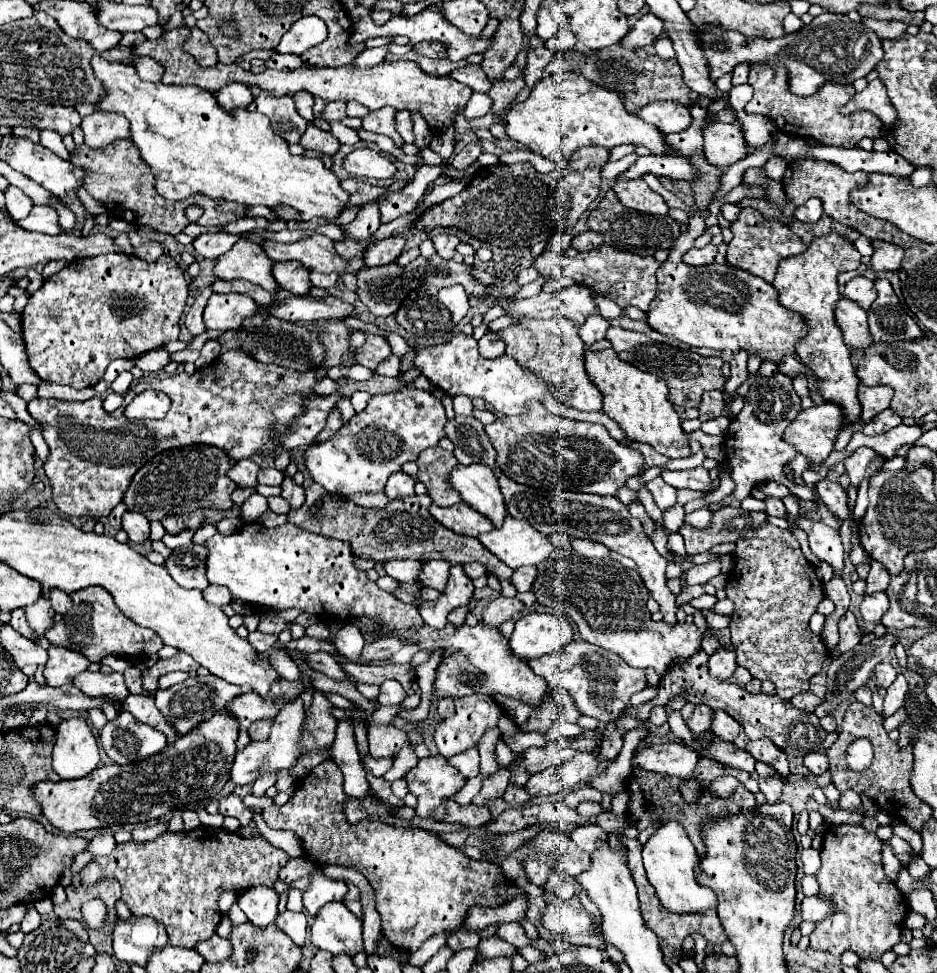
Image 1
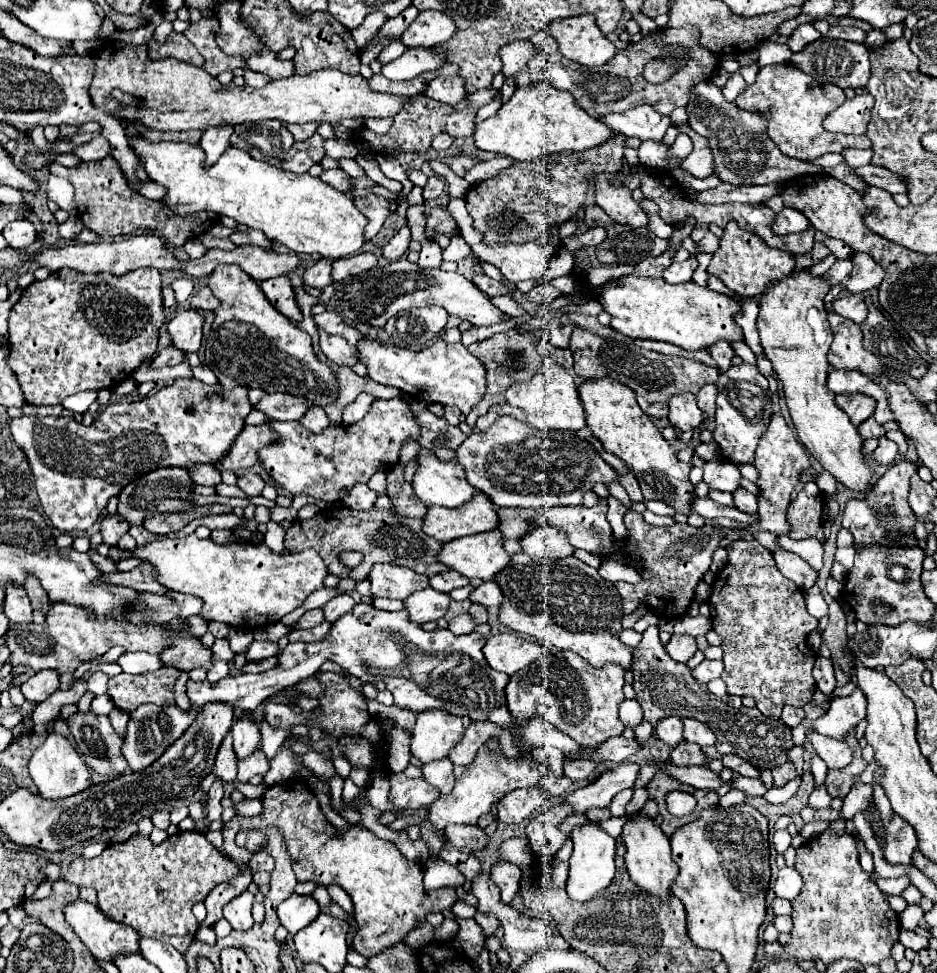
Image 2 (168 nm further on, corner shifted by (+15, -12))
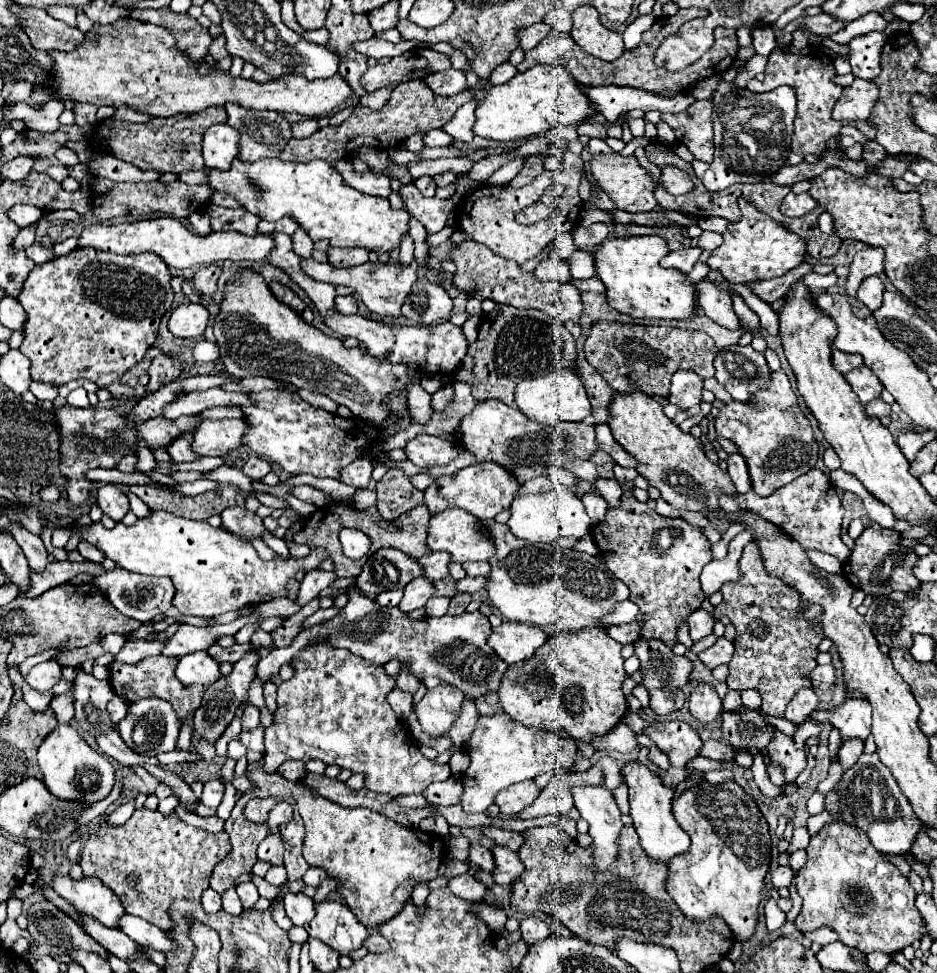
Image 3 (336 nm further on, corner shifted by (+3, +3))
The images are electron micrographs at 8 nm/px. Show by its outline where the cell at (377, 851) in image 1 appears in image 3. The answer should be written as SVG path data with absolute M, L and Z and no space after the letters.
M249 763L249 781L255 785L255 789L241 795L235 809L231 811L231 817L225 821L225 829L231 839L231 853L215 867L211 875L211 889L215 889L219 895L235 887L239 875L251 871L251 867L255 865L255 849L261 839L249 839L247 821L243 819L243 807L249 799L269 795L289 795L297 801L299 813L305 823L305 861L311 867L325 869L331 877L341 881L337 887L339 893L367 929L375 929L385 921L391 921L411 899L413 887L417 883L427 883L437 877L445 844L438 835L403 827L365 807L341 807L321 797L303 781L289 781L279 773L261 773L259 763Z

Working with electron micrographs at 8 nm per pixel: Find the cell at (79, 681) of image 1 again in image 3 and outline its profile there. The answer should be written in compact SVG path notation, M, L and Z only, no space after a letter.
M137 639L137 641L127 641L125 647L115 655L115 663L137 663L145 659L147 655L157 655L161 653L165 643L159 641L147 641L147 639Z

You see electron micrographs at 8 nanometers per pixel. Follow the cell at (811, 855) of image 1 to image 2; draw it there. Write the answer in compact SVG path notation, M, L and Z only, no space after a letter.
M785 866L785 868L779 870L779 876L777 876L775 886L773 886L775 896L793 900L793 896L797 896L801 888L803 888L803 880L801 880L801 876L795 872L795 868L787 868L787 866Z

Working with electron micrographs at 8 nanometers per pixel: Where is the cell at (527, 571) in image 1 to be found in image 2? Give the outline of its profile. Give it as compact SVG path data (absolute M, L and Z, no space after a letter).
M483 582L479 588L475 588L471 592L469 600L475 602L475 604L481 604L485 608L491 608L491 606L499 606L501 604L503 594L501 594L501 588L495 582Z

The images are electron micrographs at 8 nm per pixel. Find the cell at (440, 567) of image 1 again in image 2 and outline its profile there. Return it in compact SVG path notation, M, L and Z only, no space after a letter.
M373 564L367 580L371 582L371 598L405 600L413 592L429 586L427 576L395 564Z

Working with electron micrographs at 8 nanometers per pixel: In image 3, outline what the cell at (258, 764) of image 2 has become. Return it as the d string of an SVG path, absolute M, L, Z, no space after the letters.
M259 727L259 729L253 729L253 731L249 731L249 733L241 733L239 735L239 741L247 747L247 749L251 749L251 751L257 751L257 753L265 753L265 747L263 747L263 731L265 731L265 727Z

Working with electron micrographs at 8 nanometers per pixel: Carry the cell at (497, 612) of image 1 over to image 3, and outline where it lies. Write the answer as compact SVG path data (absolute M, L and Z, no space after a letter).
M459 593L451 599L451 605L449 605L449 615L461 615L465 613L467 605L471 603L471 595L469 593Z

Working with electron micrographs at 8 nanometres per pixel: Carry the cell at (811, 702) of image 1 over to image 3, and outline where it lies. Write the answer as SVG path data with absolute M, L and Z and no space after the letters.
M801 689L793 699L791 703L787 705L787 711L785 711L785 717L797 725L801 725L805 721L805 717L809 713L813 713L819 705L819 697L813 689Z

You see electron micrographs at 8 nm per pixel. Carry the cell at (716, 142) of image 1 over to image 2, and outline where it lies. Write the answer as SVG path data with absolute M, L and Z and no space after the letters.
M675 124L679 132L685 132L693 140L693 152L681 162L681 168L695 178L707 178L713 174L713 152L709 142L691 130L689 124Z

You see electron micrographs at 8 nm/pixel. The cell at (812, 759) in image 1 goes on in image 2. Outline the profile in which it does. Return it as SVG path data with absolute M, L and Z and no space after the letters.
M787 762L783 766L773 768L771 774L773 774L773 786L785 786L793 778L797 778L797 770L795 770L795 764L793 762Z

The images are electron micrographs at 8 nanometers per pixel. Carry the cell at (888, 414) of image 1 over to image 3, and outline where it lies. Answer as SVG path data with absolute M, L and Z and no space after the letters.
M877 399L877 401L871 401L869 405L865 405L865 411L869 415L873 415L873 417L883 419L883 417L889 417L891 415L891 405L887 405L883 399Z

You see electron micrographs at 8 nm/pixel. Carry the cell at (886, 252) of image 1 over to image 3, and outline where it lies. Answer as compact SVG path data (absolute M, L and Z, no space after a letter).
M869 245L855 253L851 271L849 271L849 277L845 283L845 289L849 295L857 293L857 287L865 277L883 273L883 257L885 257L885 253L881 247L869 247Z

